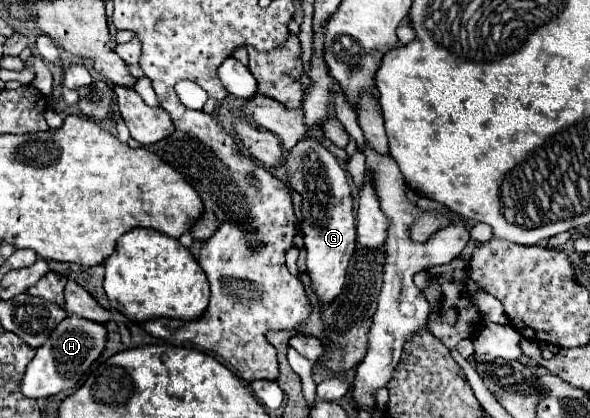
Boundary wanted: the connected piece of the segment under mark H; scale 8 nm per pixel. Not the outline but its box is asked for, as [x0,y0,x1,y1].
[22,316,106,398]

